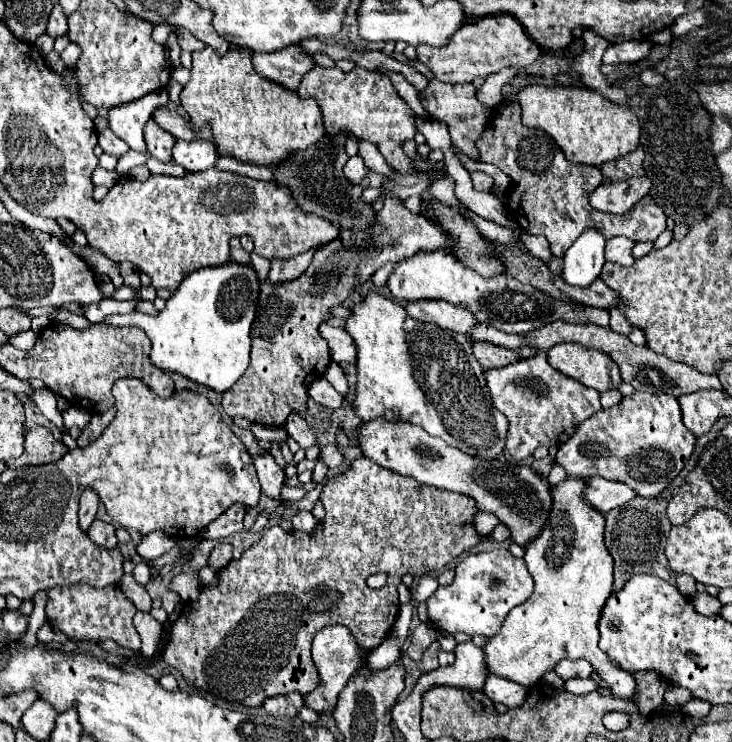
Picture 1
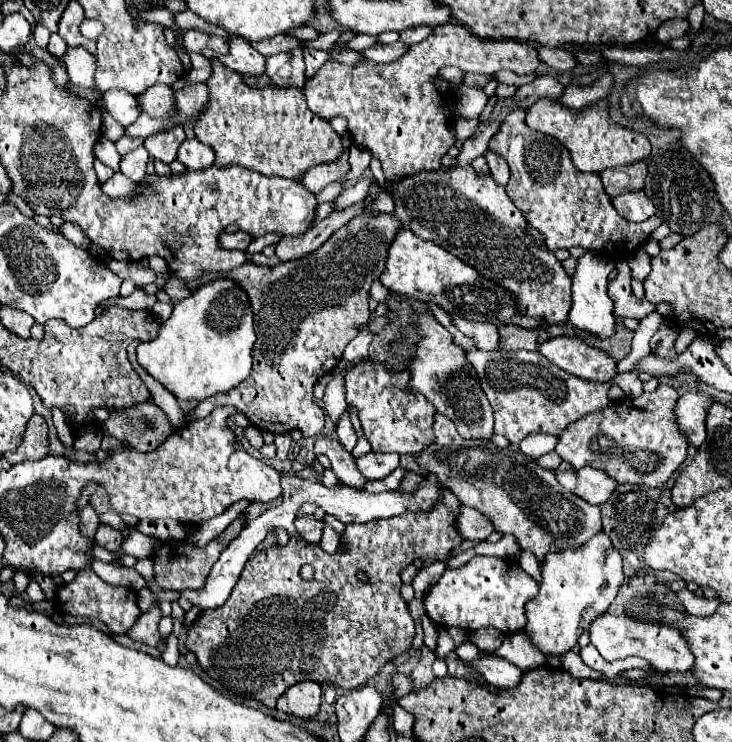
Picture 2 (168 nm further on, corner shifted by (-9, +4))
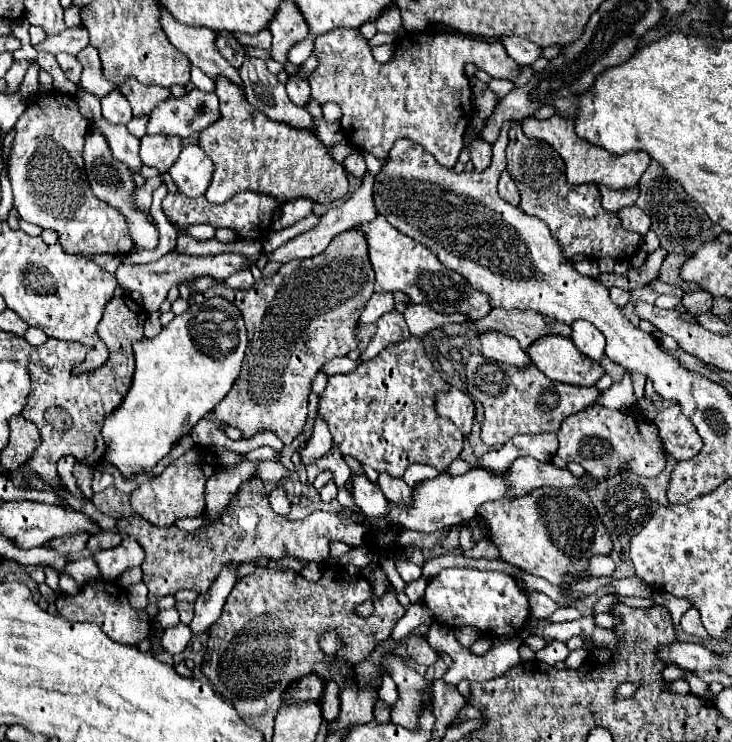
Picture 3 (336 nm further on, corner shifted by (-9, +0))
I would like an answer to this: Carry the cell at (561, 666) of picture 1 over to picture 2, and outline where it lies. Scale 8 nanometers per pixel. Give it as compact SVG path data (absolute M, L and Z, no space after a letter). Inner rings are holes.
M605 612L605 616L597 616L597 620L593 620L591 624L591 642L605 662L623 660L627 656L639 656L661 672L685 672L693 668L693 652L685 636L681 636L681 632L669 626L649 624L643 620L633 620L629 616Z

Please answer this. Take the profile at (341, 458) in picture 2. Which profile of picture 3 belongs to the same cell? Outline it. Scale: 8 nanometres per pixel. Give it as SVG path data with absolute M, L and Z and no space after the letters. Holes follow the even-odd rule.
M355 474L351 478L351 486L353 486L355 504L367 516L371 516L371 518L385 516L387 500L385 500L385 496L381 496L381 488L377 488L377 484L373 484L365 474Z

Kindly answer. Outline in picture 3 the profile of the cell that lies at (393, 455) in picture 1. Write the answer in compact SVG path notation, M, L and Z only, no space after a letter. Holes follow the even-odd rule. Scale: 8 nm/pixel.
M537 488L529 494L523 496L503 496L501 500L495 502L485 502L477 510L477 516L489 526L489 540L497 546L499 556L525 570L527 574L541 576L549 580L551 584L561 584L565 574L575 574L581 576L583 570L587 568L587 562L595 554L609 554L613 544L609 538L607 528L601 524L601 518L597 516L597 510L593 508L593 502L589 500L585 490L575 490L575 488Z

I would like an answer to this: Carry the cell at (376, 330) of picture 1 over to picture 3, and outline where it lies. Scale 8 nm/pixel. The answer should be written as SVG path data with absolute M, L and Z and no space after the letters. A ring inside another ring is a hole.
M449 386L447 390L437 392L435 408L441 416L449 418L463 432L463 436L471 434L471 426L473 426L473 418L475 418L475 406L473 406L473 400L463 390Z

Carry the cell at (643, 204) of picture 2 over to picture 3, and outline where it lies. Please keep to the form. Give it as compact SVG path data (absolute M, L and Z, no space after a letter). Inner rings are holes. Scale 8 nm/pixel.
M625 206L625 208L621 208L619 212L619 218L621 218L621 224L627 228L627 230L633 230L633 232L637 232L637 234L641 234L641 236L645 236L647 234L647 230L649 230L649 226L651 226L651 220L649 220L649 216L639 208L639 206Z

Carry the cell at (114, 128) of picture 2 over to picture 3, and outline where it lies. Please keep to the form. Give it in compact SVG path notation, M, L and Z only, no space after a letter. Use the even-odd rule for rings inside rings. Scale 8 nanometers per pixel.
M123 84L119 88L125 98L129 100L131 108L133 108L133 116L135 118L143 118L149 116L149 112L169 96L167 88L157 88L157 86L145 86L145 84Z

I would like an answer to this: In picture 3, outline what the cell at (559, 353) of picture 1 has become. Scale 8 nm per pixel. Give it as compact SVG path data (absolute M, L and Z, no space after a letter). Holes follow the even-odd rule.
M543 336L527 350L531 362L551 380L573 386L595 386L605 374L599 362L581 354L571 338Z

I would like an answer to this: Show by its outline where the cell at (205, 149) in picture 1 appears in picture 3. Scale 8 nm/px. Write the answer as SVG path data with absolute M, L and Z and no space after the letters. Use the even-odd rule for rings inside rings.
M189 144L181 150L173 168L169 170L185 196L201 196L213 178L213 162L199 144Z

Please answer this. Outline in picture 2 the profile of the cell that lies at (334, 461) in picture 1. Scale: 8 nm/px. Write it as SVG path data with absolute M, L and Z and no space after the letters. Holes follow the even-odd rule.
M365 454L355 458L359 470L369 478L369 480L383 480L387 478L397 466L399 466L399 456L397 454Z

